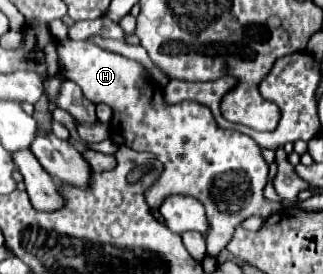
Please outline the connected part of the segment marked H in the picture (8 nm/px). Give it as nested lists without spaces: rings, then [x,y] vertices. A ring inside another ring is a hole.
[[[61,41],[57,53],[61,75],[75,81],[87,99],[107,103],[113,110],[111,141],[135,151],[147,151],[165,165],[161,177],[145,191],[149,207],[157,211],[161,201],[173,193],[185,193],[203,203],[209,225],[205,233],[207,255],[217,257],[243,219],[251,215],[267,217],[279,209],[277,203],[269,203],[263,197],[269,165],[251,137],[221,129],[211,111],[197,101],[185,99],[167,105],[163,89],[145,77],[145,67],[135,59],[101,49],[91,41]]]

